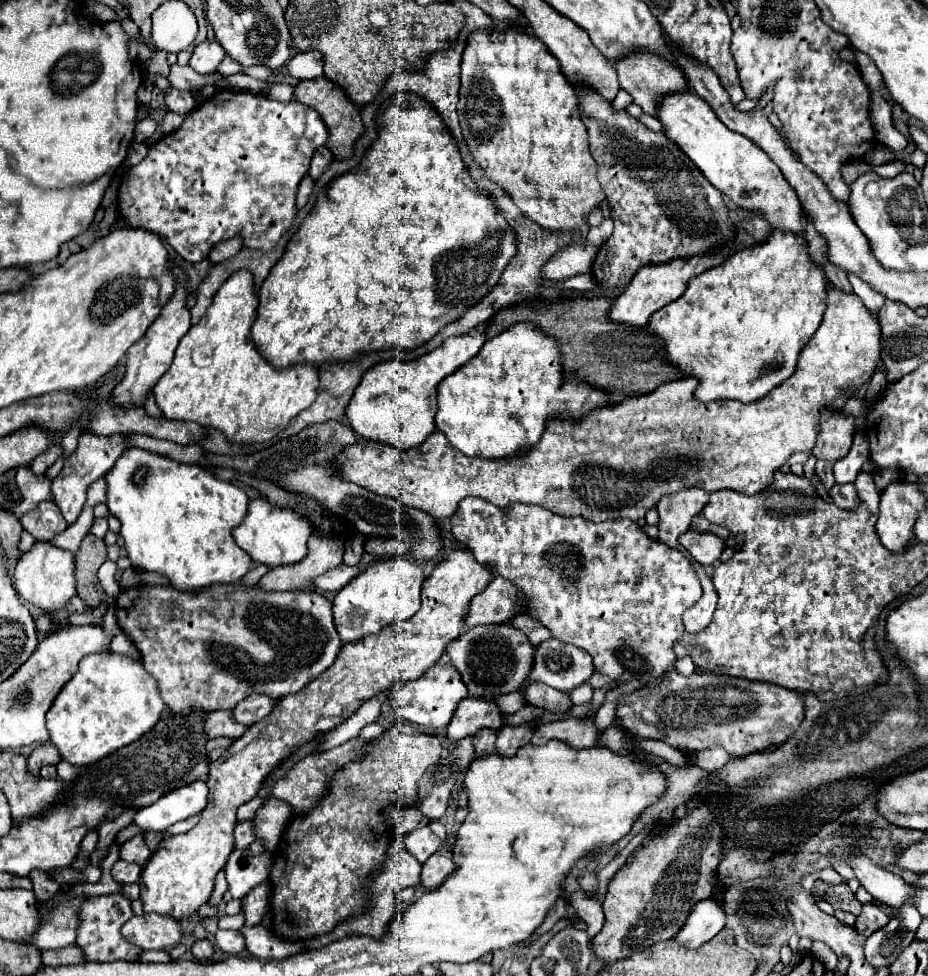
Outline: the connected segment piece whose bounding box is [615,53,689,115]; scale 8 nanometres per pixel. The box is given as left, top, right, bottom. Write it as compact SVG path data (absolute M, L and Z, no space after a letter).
M635 53L635 57L625 57L625 59L621 57L615 63L615 69L619 75L621 89L625 89L633 97L633 103L637 103L649 115L655 115L655 109L657 109L655 99L659 99L661 95L689 89L687 79L683 79L681 69L669 63L665 57L655 57L655 53Z

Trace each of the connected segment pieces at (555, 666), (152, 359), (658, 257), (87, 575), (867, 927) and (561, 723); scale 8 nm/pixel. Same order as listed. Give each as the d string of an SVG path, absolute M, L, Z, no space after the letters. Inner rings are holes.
M545 641L537 647L535 665L529 673L529 681L545 683L557 691L569 693L593 675L595 667L589 653L575 649L575 645Z
M171 263L171 271L177 275L179 279L179 285L177 285L177 291L173 295L173 299L165 305L165 309L161 311L159 315L159 321L155 321L147 335L137 341L129 351L127 351L127 357L125 357L125 367L127 367L127 373L123 377L123 381L115 387L113 391L113 403L115 405L121 405L121 407L135 407L135 405L143 405L145 403L145 397L147 397L147 391L159 381L159 377L169 369L171 361L173 361L173 355L175 355L175 349L177 349L177 343L179 339L189 331L191 327L191 315L189 315L189 309L185 307L185 299L187 299L187 281L185 281L185 275L183 271Z
M579 89L577 95L581 119L589 131L591 153L599 167L597 177L611 205L611 219L615 223L611 237L599 247L591 269L597 283L605 287L627 287L633 275L645 265L699 255L733 241L735 227L729 219L729 209L723 195L703 177L703 173L699 173L693 161L675 143L671 143L663 133L653 133L625 111L613 111L611 103L603 101L603 97L597 97L593 91L589 93L587 89Z
M87 533L81 541L79 551L75 553L75 579L77 579L77 595L87 603L89 609L99 605L109 607L105 599L105 591L99 585L97 571L107 559L107 549L101 539Z
M865 903L861 909L861 915L857 917L855 929L859 929L859 933L863 935L873 935L887 923L889 923L889 917L877 903Z
M565 717L547 725L539 725L531 737L533 745L543 745L551 739L563 741L573 749L591 749L599 741L599 731L593 721L581 721L577 717Z

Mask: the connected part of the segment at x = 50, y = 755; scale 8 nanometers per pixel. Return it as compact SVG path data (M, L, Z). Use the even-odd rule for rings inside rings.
M50 741L47 742L47 745L37 745L33 749L33 753L29 755L29 759L27 759L29 771L35 773L35 775L39 773L39 767L43 767L43 765L57 765L59 761L61 761L59 751L55 749L55 745Z

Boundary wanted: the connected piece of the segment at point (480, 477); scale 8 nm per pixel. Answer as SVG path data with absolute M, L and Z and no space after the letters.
M831 287L823 321L815 337L811 337L811 341L801 349L795 373L783 381L783 385L777 385L777 389L753 403L727 399L701 403L693 399L695 385L699 383L695 377L687 377L663 383L649 395L631 397L623 403L595 409L595 413L587 413L585 417L555 413L555 417L547 421L547 429L543 431L539 445L535 445L531 453L521 453L519 457L507 457L503 461L465 457L449 445L443 433L435 431L423 445L413 449L399 449L387 443L381 445L379 441L357 439L357 443L347 445L333 457L333 473L343 481L353 481L375 495L393 497L401 505L421 509L437 519L451 517L457 511L459 501L471 495L491 501L497 507L507 507L511 503L535 503L557 515L581 515L583 519L595 523L623 517L637 521L651 507L655 507L661 497L687 487L701 487L707 493L731 489L743 495L755 495L769 487L773 473L779 471L791 453L811 453L819 433L819 409L825 405L841 409L849 395L871 379L879 361L879 341L881 329L877 315L871 313L855 293L845 295L843 291Z

